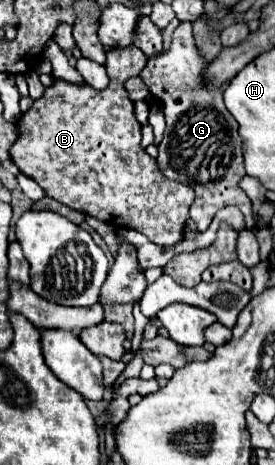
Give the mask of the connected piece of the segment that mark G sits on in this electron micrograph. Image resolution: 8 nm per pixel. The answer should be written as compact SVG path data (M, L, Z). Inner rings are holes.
M179 23L179 27L171 35L171 49L165 51L165 53L159 53L155 57L149 57L147 65L139 73L139 77L149 87L151 97L155 101L161 101L163 113L165 113L165 119L167 119L165 137L159 143L157 165L167 179L175 179L179 183L185 183L195 191L195 201L189 207L189 215L195 221L197 229L207 229L211 225L215 213L219 209L223 209L225 205L237 205L245 215L245 229L253 231L257 221L255 221L255 215L253 215L253 209L251 209L251 199L239 187L239 181L245 175L245 167L243 167L243 153L241 153L241 137L237 133L237 121L225 109L221 91L205 91L203 89L201 71L203 71L205 65L207 65L207 61L201 59L197 47L195 47L193 33L191 33L191 23Z

